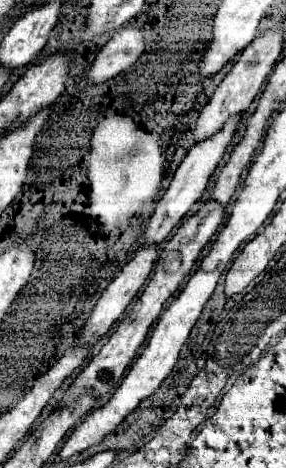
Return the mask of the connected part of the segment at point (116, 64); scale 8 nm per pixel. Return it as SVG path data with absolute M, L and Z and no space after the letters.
M129 26L125 30L117 30L95 56L93 66L89 70L89 80L99 84L117 76L119 72L135 64L143 54L143 50L145 50L145 36L139 28Z

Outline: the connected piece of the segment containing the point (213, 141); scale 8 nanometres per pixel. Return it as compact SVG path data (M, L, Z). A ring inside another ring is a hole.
M243 114L229 116L229 122L225 122L219 132L211 134L209 138L205 138L205 140L201 140L201 142L197 142L197 144L193 144L189 148L187 156L181 160L181 164L179 164L173 180L171 180L167 192L157 202L157 208L155 208L155 212L153 212L151 220L149 220L149 226L145 230L145 242L157 242L157 244L161 244L173 232L173 228L181 222L181 218L199 202L199 198L203 196L203 192L207 188L209 178L213 176L215 168L219 166L219 162L221 162L221 158L223 158L223 154L227 150L227 146L231 144L231 140L233 140L239 124L241 124L241 118L243 118Z

